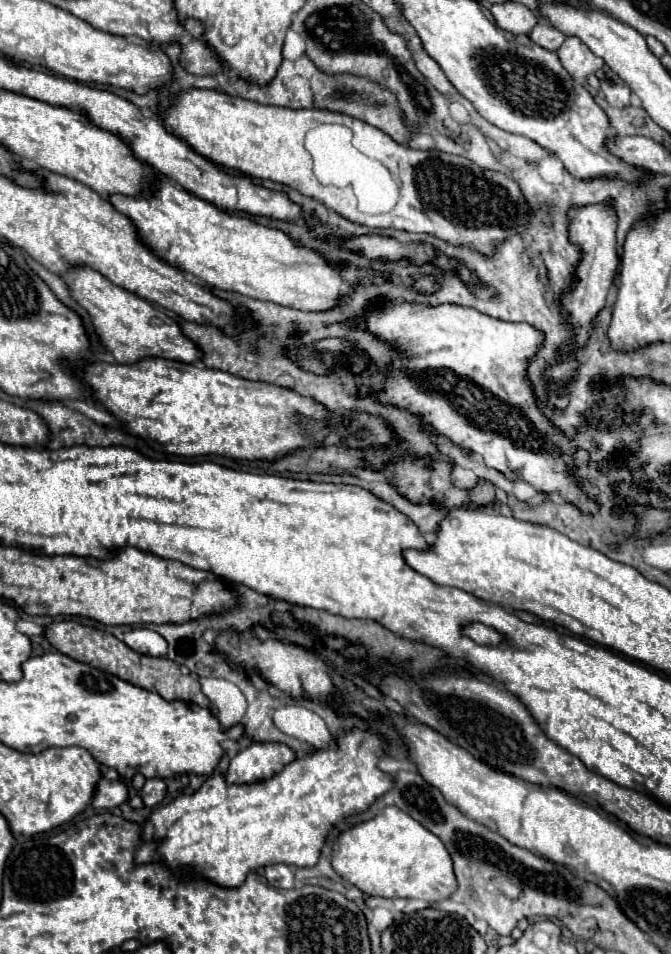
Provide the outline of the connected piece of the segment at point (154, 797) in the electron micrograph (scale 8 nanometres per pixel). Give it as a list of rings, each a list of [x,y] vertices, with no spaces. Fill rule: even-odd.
[[[150,778],[146,780],[144,788],[142,788],[142,800],[144,800],[144,806],[146,808],[154,808],[162,802],[166,794],[166,784],[162,778]]]

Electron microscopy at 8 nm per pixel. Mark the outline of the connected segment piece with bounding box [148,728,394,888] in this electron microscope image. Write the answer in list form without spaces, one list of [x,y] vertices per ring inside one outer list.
[[[352,728],[338,734],[334,748],[314,750],[304,758],[296,758],[270,780],[228,786],[222,776],[212,776],[194,794],[178,796],[164,808],[154,810],[148,822],[154,826],[156,840],[160,840],[162,858],[174,872],[192,870],[214,884],[236,888],[246,880],[248,872],[260,866],[278,862],[316,866],[330,830],[344,818],[366,812],[376,798],[394,788],[394,778],[378,768],[382,758],[386,758],[386,740],[376,730]]]

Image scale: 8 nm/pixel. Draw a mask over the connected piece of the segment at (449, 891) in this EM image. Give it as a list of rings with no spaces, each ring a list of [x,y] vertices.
[[[384,808],[372,820],[342,832],[338,842],[340,850],[332,858],[334,870],[368,896],[438,902],[450,898],[458,888],[454,862],[442,840],[400,808]]]

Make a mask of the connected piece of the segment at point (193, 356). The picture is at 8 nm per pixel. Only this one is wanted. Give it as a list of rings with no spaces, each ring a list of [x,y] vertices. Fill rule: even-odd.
[[[74,268],[68,276],[68,286],[72,296],[88,310],[92,316],[94,328],[102,344],[112,352],[118,364],[136,364],[144,358],[168,358],[178,362],[196,362],[202,360],[204,352],[184,336],[178,320],[164,310],[154,308],[144,298],[112,284],[100,272],[92,268]]]

